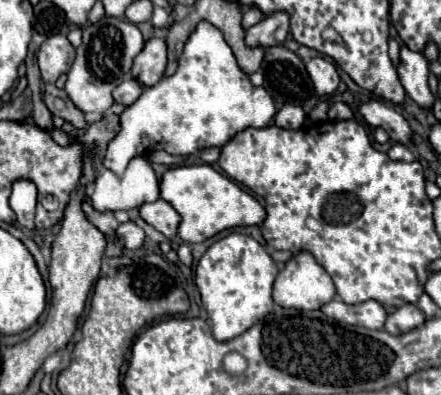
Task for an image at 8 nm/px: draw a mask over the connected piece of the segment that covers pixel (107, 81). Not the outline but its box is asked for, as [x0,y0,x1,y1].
[65,16,143,112]

